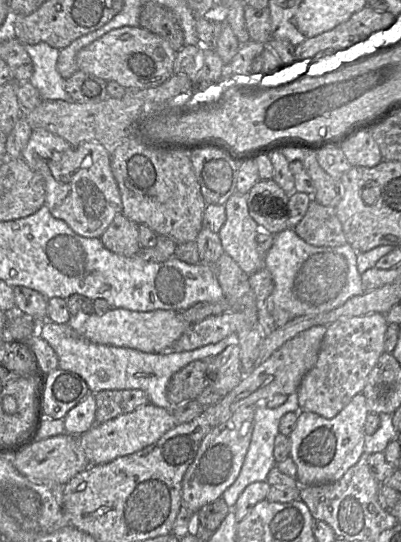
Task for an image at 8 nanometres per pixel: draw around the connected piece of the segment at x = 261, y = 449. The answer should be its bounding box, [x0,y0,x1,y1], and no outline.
[222,392,300,508]

